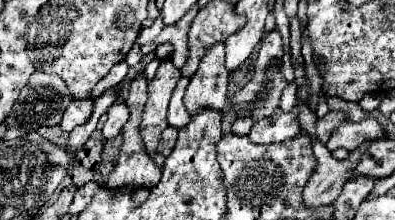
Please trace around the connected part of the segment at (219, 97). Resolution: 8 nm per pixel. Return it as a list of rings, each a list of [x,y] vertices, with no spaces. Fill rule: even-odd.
[[[223,42],[211,46],[199,62],[199,70],[193,74],[185,90],[185,108],[195,114],[199,108],[225,108],[227,106],[227,70]]]

